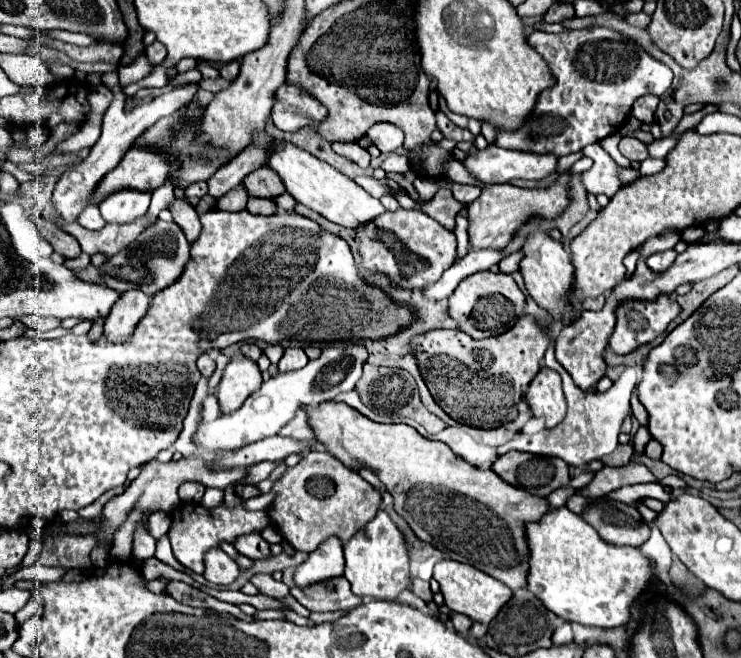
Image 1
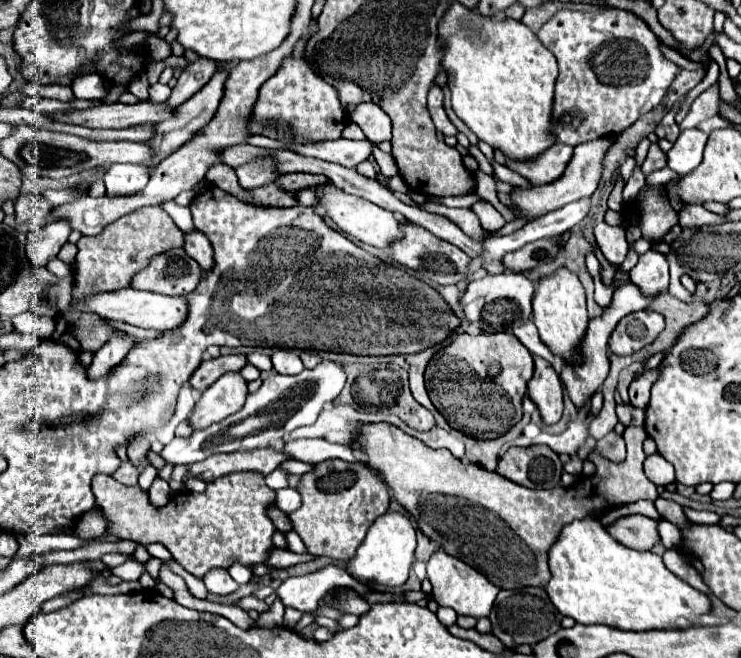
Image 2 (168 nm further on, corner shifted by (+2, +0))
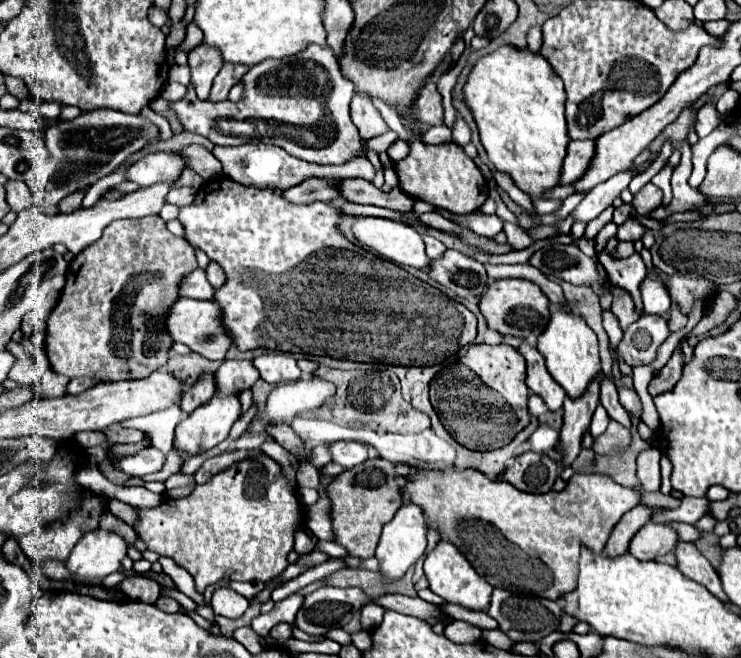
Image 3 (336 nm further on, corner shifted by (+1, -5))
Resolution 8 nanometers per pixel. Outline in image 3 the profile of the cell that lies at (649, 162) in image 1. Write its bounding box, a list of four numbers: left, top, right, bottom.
[695,103,722,138]

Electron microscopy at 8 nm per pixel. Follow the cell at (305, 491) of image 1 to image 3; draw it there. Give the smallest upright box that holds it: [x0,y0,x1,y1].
[327,459,401,559]

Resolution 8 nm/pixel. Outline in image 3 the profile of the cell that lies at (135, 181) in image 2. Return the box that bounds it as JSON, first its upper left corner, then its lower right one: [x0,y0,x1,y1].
[127,151,185,187]

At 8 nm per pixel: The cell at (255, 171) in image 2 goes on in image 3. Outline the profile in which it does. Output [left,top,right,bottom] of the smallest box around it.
[213,143,375,189]

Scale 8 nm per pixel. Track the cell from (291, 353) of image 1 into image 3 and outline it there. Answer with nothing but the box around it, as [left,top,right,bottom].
[253,353,301,385]

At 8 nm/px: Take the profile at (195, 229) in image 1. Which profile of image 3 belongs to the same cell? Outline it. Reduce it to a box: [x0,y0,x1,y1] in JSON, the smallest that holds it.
[207,263,225,289]

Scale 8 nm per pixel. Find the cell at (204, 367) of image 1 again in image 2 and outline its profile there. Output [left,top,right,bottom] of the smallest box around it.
[190,354,246,392]

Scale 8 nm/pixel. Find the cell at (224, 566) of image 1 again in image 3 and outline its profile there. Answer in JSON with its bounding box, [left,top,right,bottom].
[211,587,249,619]

